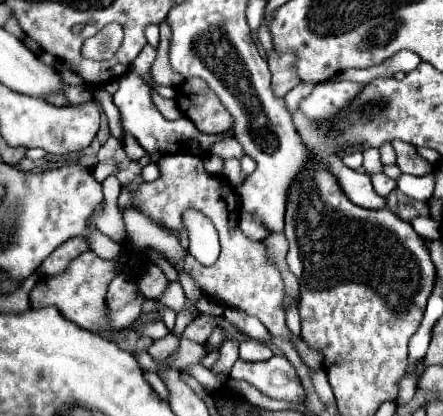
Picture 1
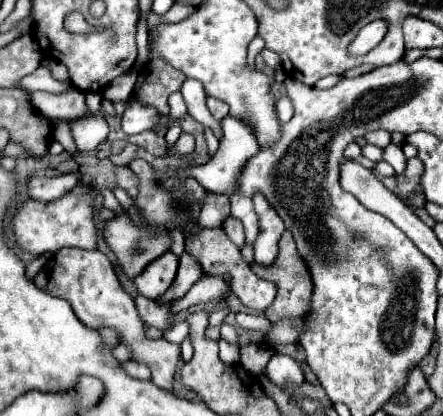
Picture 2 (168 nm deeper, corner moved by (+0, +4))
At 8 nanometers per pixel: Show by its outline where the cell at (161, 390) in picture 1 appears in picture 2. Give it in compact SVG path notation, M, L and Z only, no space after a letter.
M129 360L122 363L124 370L133 378L141 380L150 380L151 372L147 366L137 363L136 361Z

